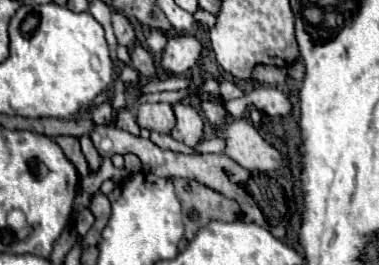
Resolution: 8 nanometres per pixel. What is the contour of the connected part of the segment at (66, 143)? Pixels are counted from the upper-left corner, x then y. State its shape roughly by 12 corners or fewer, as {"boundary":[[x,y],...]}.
{"boundary":[[58,135],[54,141],[64,149],[80,175],[94,173],[82,157],[78,137]]}

